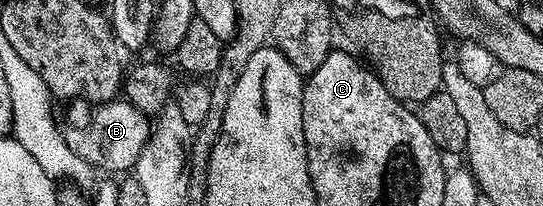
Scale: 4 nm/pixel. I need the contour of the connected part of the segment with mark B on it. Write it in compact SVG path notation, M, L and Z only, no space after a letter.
M113 101L99 104L93 110L90 122L81 127L84 127L81 131L67 132L66 138L70 149L82 157L89 168L131 172L148 141L150 119L127 101Z

